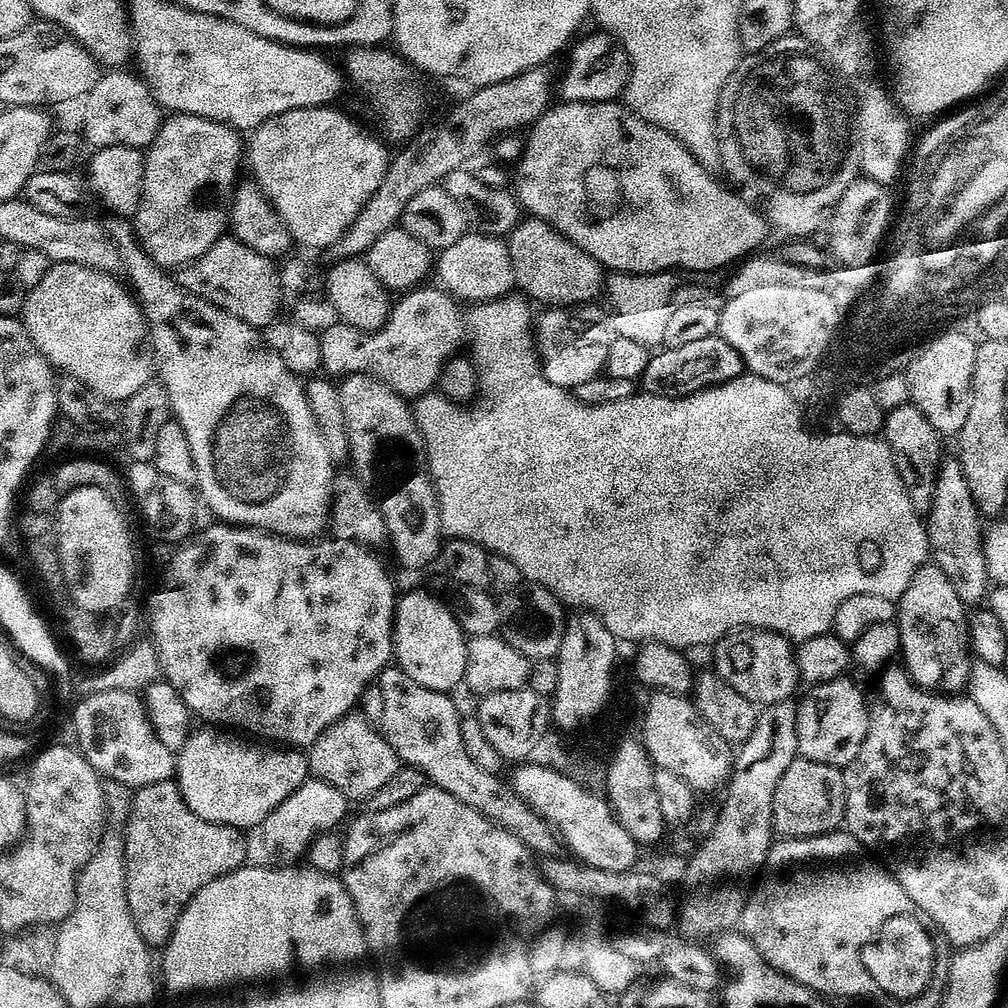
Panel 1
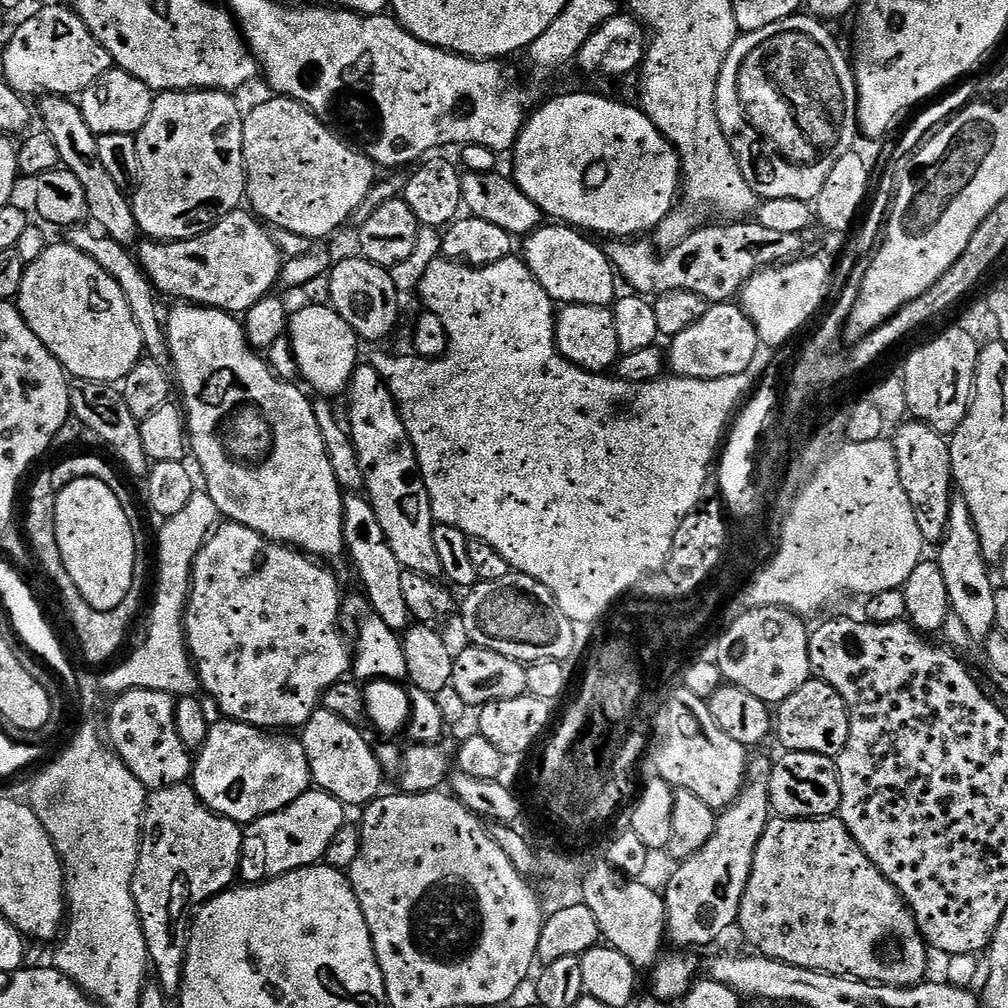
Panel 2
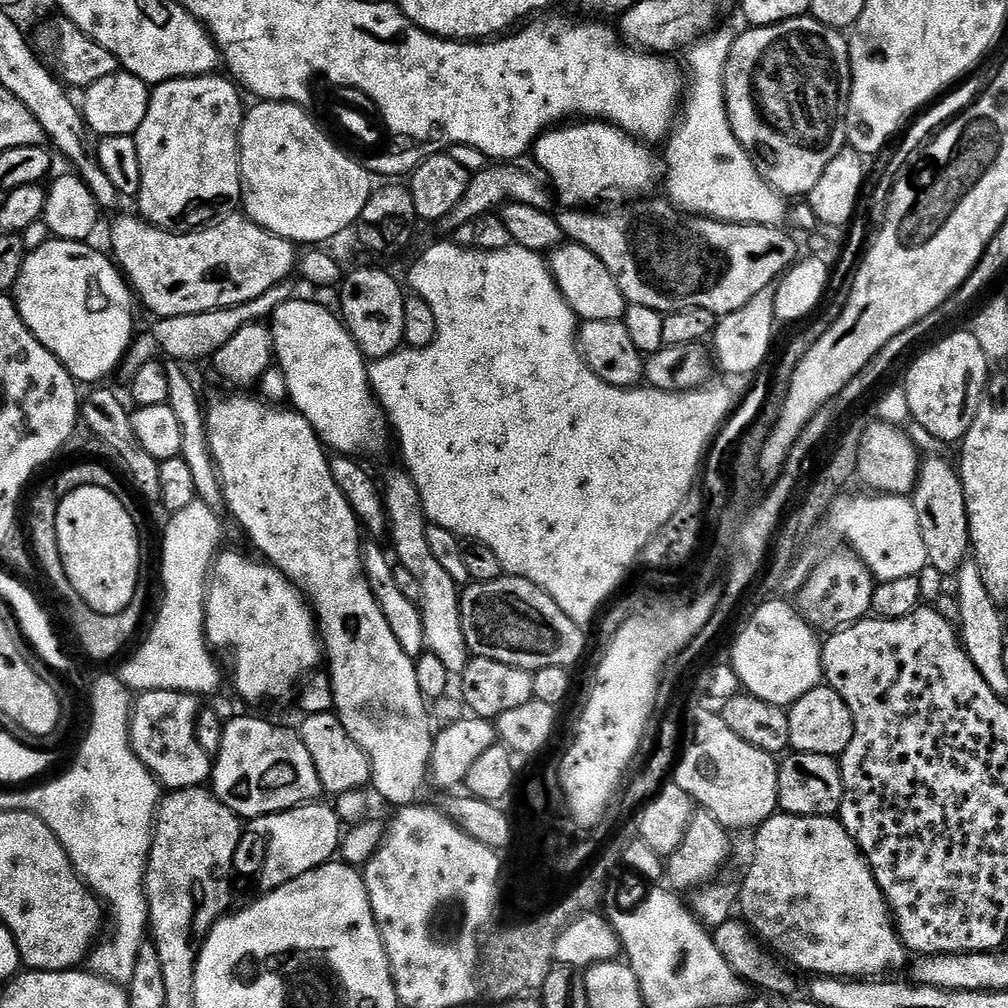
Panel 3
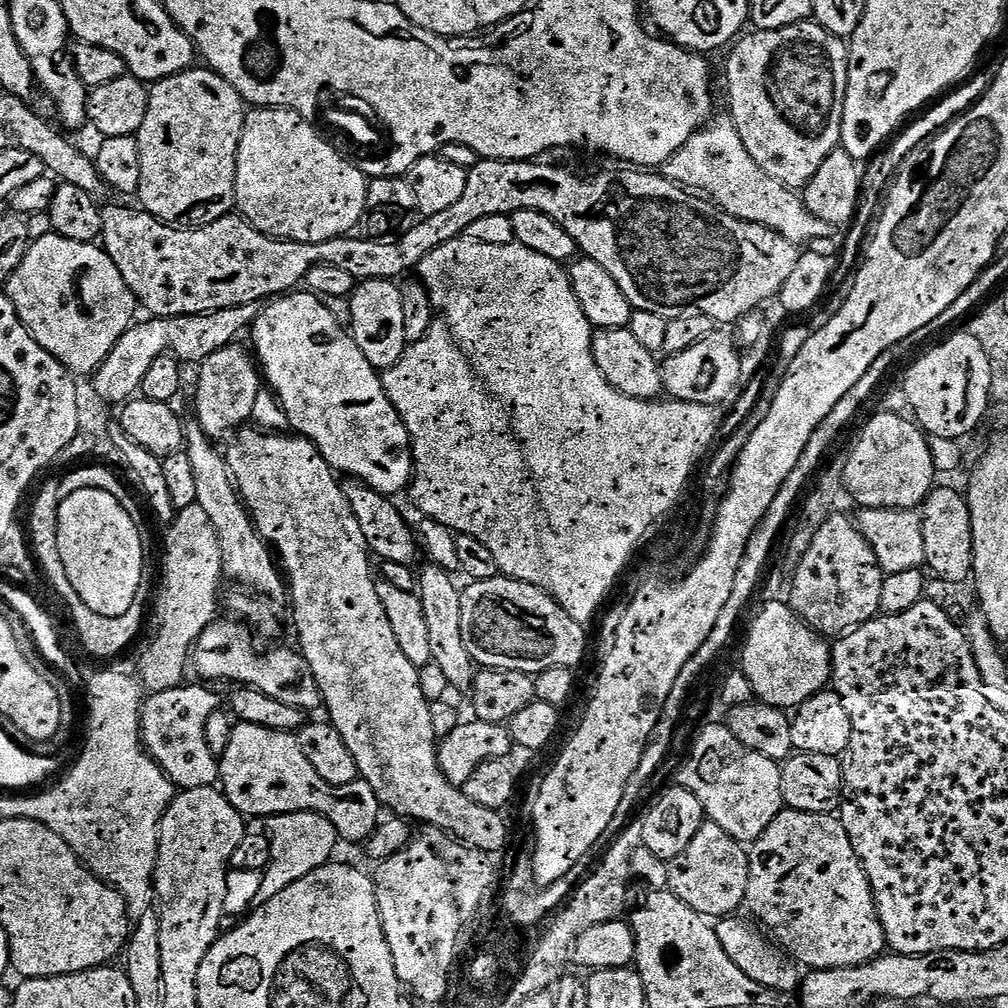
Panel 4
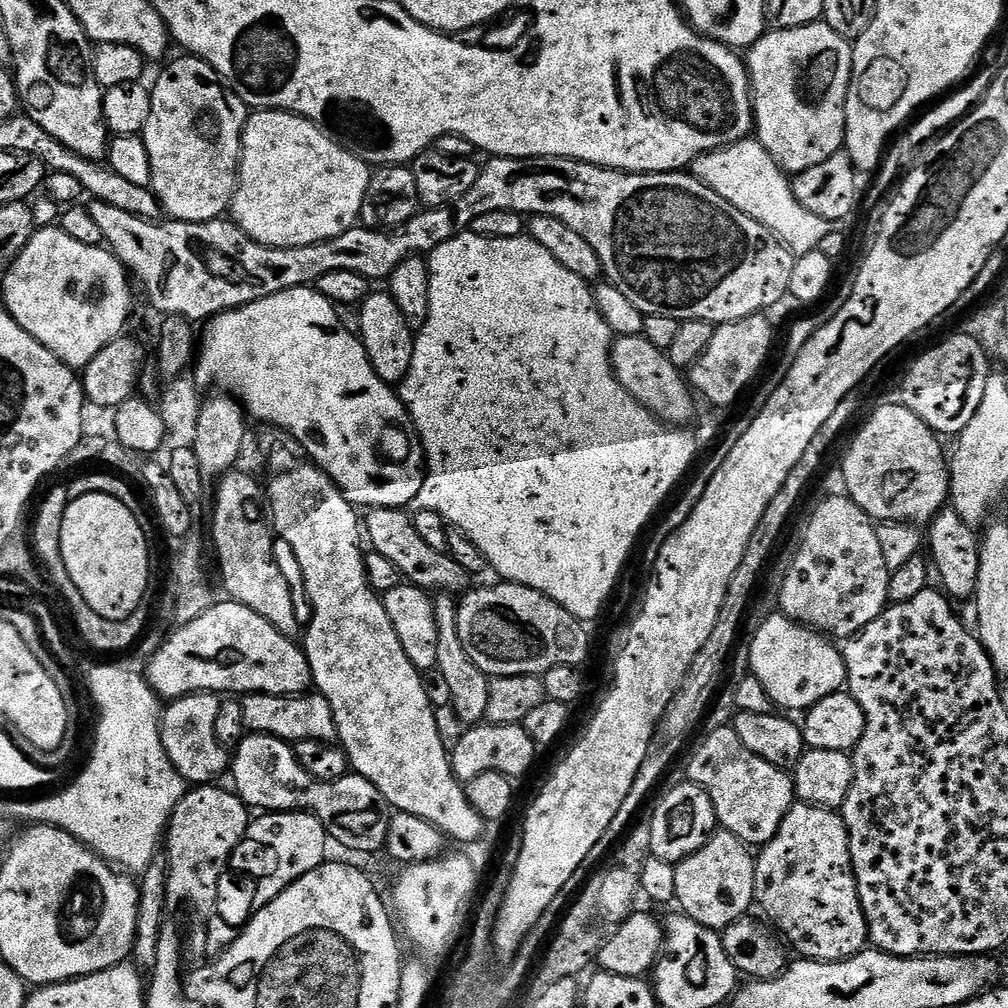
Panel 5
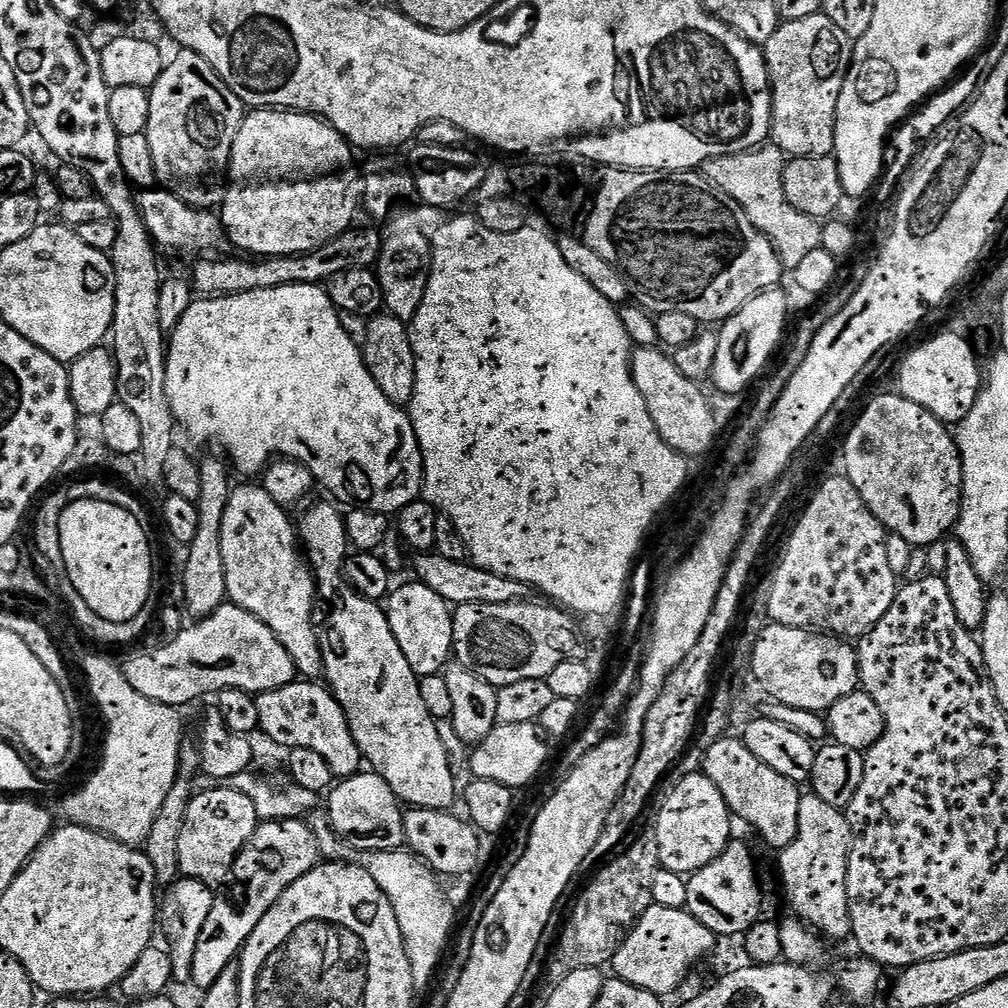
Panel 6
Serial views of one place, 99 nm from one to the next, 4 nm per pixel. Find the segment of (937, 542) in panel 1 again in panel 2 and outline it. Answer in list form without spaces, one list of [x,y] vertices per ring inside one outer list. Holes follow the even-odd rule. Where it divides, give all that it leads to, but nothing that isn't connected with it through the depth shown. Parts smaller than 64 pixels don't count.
[[[958,494],[953,495],[948,533],[940,541],[938,551],[940,551],[938,563],[942,570],[942,578],[946,578],[946,594],[950,611],[962,618],[962,623],[972,635],[973,641],[986,641],[996,627],[994,598],[997,585],[992,584],[992,576],[988,573],[990,565],[982,554],[976,527],[970,518],[970,510]]]

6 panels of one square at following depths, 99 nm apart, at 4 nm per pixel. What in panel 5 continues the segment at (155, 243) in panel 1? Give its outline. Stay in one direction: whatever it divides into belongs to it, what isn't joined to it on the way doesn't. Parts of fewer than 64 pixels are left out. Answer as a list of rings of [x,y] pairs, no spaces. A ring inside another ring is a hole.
[[[191,54],[181,57],[157,78],[156,85],[151,85],[150,118],[142,135],[150,158],[150,187],[161,209],[167,215],[169,212],[173,221],[204,224],[208,220],[221,219],[232,207],[240,171],[240,145],[244,143],[244,125],[248,122],[250,109],[204,60],[197,60]]]

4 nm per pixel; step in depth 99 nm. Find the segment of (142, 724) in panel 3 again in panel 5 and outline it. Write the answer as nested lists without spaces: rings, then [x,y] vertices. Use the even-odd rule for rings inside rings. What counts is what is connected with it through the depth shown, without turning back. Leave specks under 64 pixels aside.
[[[198,692],[180,700],[171,701],[163,709],[160,717],[160,737],[178,774],[192,786],[212,786],[220,775],[230,768],[230,752],[218,742],[214,722],[218,722],[218,710],[222,703],[219,695],[211,692]]]

